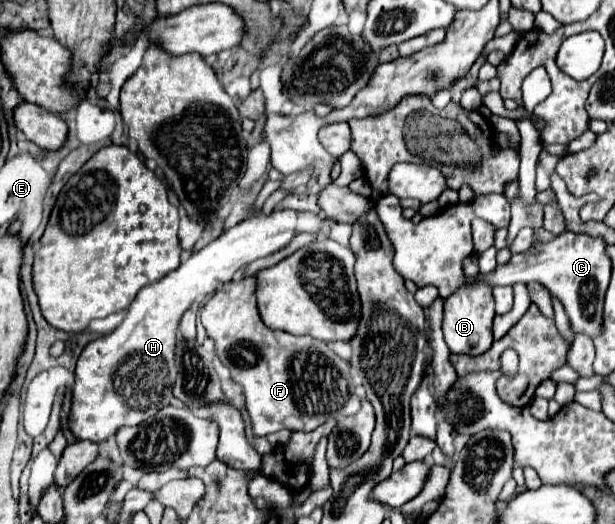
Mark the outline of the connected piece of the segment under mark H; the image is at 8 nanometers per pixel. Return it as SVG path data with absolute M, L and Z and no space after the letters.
M292 209L272 211L270 215L258 213L224 231L204 249L192 253L176 271L146 285L128 307L128 315L120 327L84 347L76 365L70 431L78 439L100 443L114 435L118 427L144 423L158 409L170 405L172 385L176 379L174 343L178 321L192 301L198 295L214 293L244 265L284 249L300 233L310 233L314 237L330 235L334 223L334 219L322 221L316 213L300 213Z

